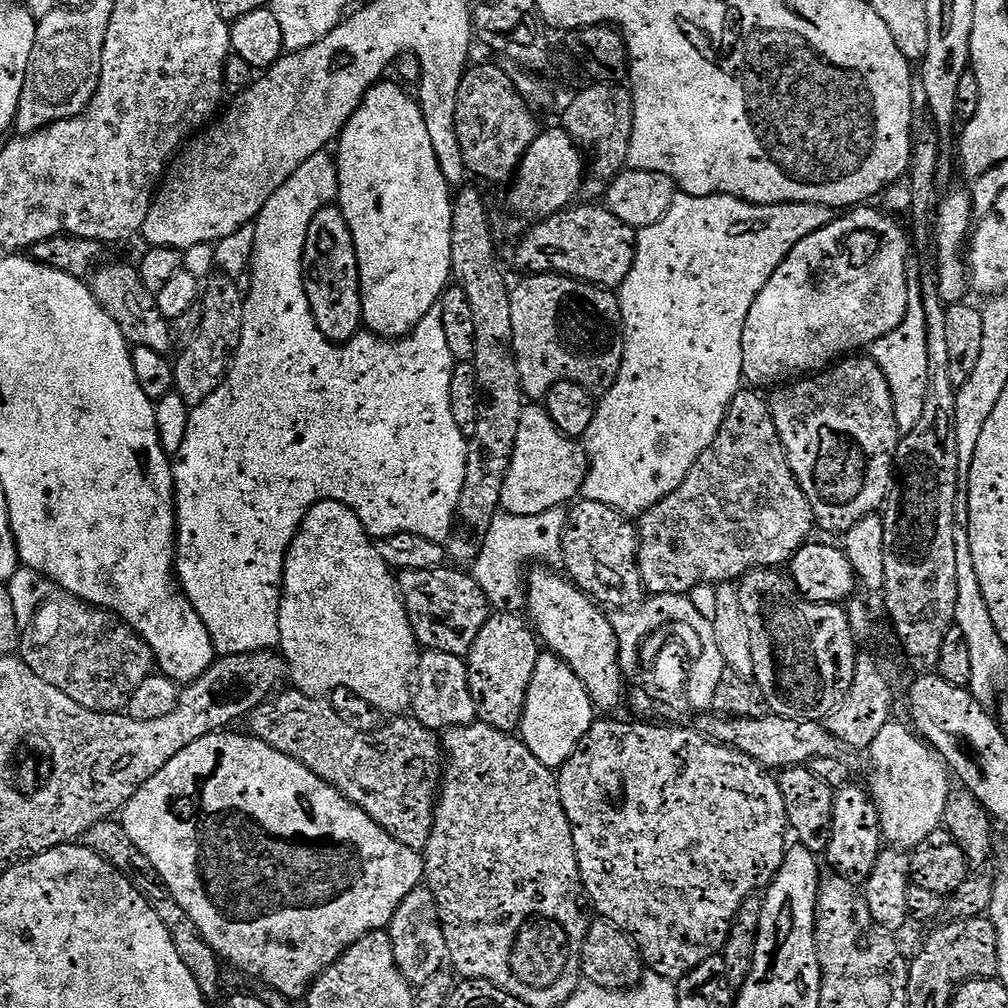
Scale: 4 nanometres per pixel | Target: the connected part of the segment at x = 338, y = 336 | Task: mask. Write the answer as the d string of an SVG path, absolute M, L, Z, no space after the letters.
M316 248L316 258L304 260L304 289L310 302L310 310L314 314L314 322L327 340L347 342L361 331L364 311L360 301L358 258L348 258L348 248Z

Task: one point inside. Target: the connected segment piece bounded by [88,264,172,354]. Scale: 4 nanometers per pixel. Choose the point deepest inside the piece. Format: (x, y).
(135, 309)

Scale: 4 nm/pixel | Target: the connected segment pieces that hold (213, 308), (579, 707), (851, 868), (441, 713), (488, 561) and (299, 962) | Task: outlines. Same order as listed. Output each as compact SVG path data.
M228 278L205 283L198 300L200 325L192 336L192 341L184 348L180 357L175 357L172 369L178 378L178 391L182 399L190 406L200 404L223 382L228 374L229 363L240 344L242 322L244 321L245 297L235 288Z
M541 651L534 666L534 678L530 678L530 690L526 694L526 706L518 729L518 735L530 754L534 754L542 766L558 770L591 730L594 723L592 711L594 705L582 678L578 678L566 661L553 652Z
M845 787L835 795L826 858L835 875L862 884L873 871L882 849L881 820L871 795L865 789L862 791L852 787Z
M425 651L420 657L414 677L410 712L419 724L433 730L447 730L477 723L474 698L470 694L467 663L454 654Z
M567 507L546 510L542 514L520 517L518 514L499 511L490 530L479 541L480 553L476 556L476 565L470 568L470 575L482 586L489 605L498 612L519 613L526 604L526 569L529 566L560 566L564 563L564 528L568 524Z
M221 730L208 736L198 738L186 746L158 774L154 774L124 803L122 823L126 834L130 834L130 842L146 854L150 866L160 875L160 881L168 889L169 897L186 915L192 919L191 927L199 932L202 939L212 947L217 956L224 952L221 961L232 963L240 972L253 976L265 988L273 988L278 994L296 1002L304 991L313 987L317 976L328 969L342 953L349 951L354 942L358 942L367 932L379 932L387 929L394 918L398 906L410 894L410 890L424 880L423 855L410 846L402 846L366 810L352 804L337 788L333 788L318 774L314 774L301 760L280 753L274 746L251 734L239 736L236 730Z

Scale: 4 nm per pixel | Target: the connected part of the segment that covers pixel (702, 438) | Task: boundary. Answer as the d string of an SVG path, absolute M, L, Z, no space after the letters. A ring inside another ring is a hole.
M676 194L671 197L670 207L666 215L658 222L654 222L650 226L639 229L636 232L636 257L632 263L630 274L626 274L626 278L620 283L618 295L620 298L620 313L622 314L622 322L624 323L624 357L620 363L620 369L616 375L614 386L608 392L603 393L599 397L596 413L594 414L594 422L590 422L590 430L586 430L586 434L582 437L582 443L588 452L588 476L585 478L582 491L583 499L593 500L594 502L602 502L606 506L616 508L623 512L629 518L639 517L645 512L649 512L662 498L666 498L674 490L678 490L682 486L682 482L688 477L688 471L694 466L694 462L698 462L698 458L707 450L714 442L714 438L718 434L718 430L724 425L724 419L728 413L728 407L732 404L735 396L742 391L742 381L744 380L744 371L742 370L742 330L746 326L746 318L750 314L750 306L754 306L754 298L758 298L758 294L762 290L762 286L766 286L766 282L770 282L770 278L778 270L778 266L782 266L782 262L790 254L790 250L794 250L794 246L798 246L798 242L802 242L802 238L806 238L810 234L814 234L818 230L822 230L826 225L832 223L834 219L833 209L827 208L824 204L751 204L745 200L739 200L737 196L689 196L687 194ZM618 478L626 478L632 480L632 488L612 488L612 480Z

